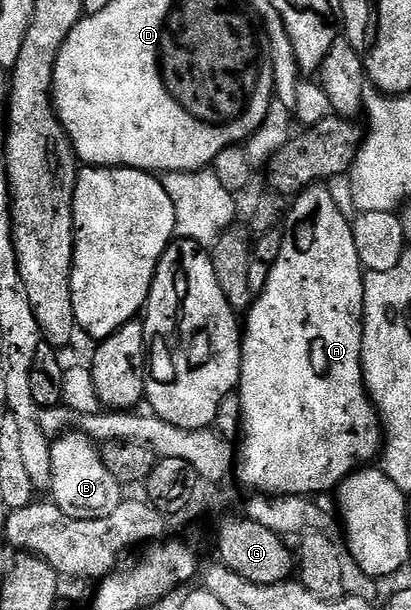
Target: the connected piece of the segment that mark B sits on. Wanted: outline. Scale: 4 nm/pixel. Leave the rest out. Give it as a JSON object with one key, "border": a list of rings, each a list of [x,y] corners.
{"border":[[[64,432],[51,442],[51,488],[50,501],[65,512],[65,516],[73,516],[77,520],[97,520],[101,516],[109,516],[113,508],[124,501],[124,487],[105,468],[100,447],[82,432]]]}

